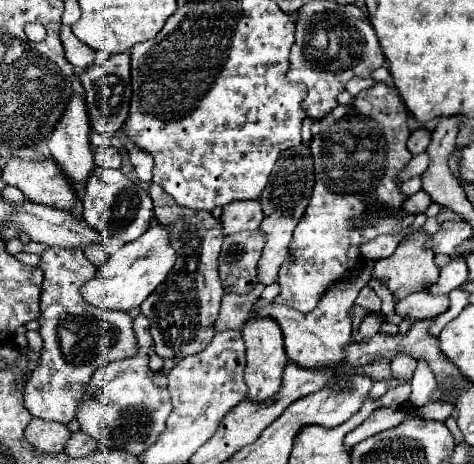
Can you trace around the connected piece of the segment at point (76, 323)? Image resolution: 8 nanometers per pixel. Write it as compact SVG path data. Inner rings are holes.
M59 246L47 248L41 254L39 268L45 274L43 290L41 290L41 314L37 318L41 324L39 334L43 338L43 352L41 352L41 362L37 370L31 374L31 380L25 384L25 406L33 416L67 424L73 418L71 404L79 404L83 398L83 386L79 386L79 382L87 382L91 374L103 364L131 356L137 350L137 342L133 334L133 318L127 312L107 312L107 310L89 306L81 298L81 292L79 292L81 286L87 280L91 280L97 272L97 268L85 258L81 250L65 250Z

